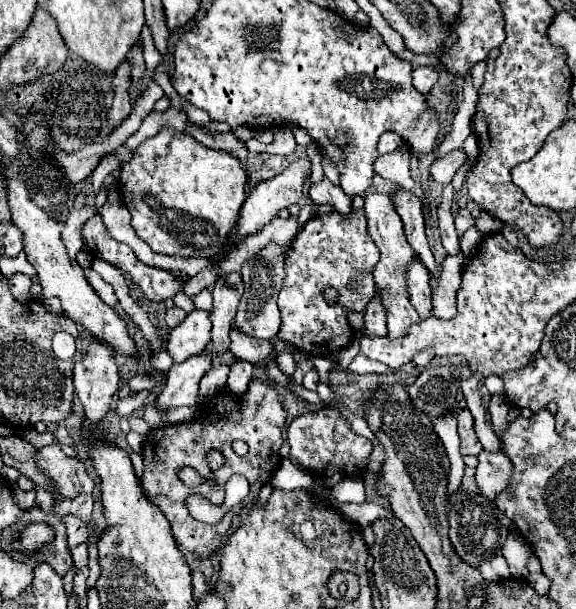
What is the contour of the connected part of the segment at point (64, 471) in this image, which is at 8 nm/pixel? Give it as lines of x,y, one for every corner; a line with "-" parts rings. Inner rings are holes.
50,444
38,450
38,466
52,478
56,486
50,492
60,492
64,498
76,498
80,492
92,492
94,480
86,472
86,464
78,456
66,456
60,444

